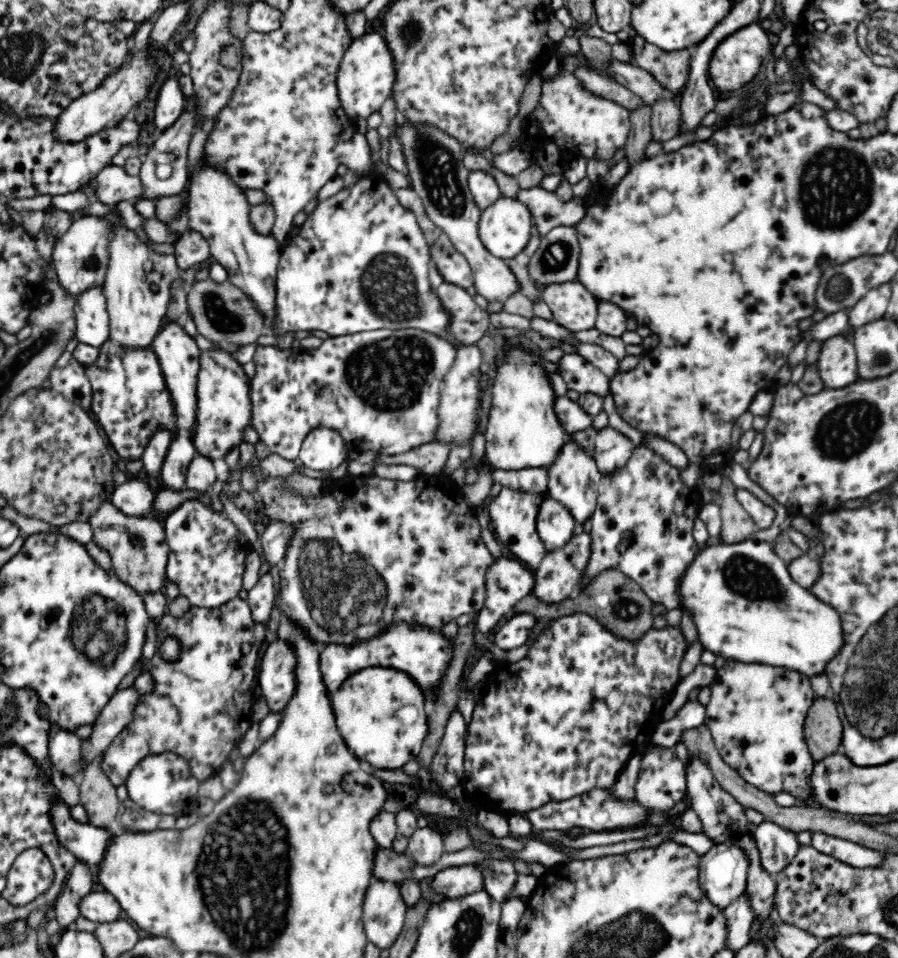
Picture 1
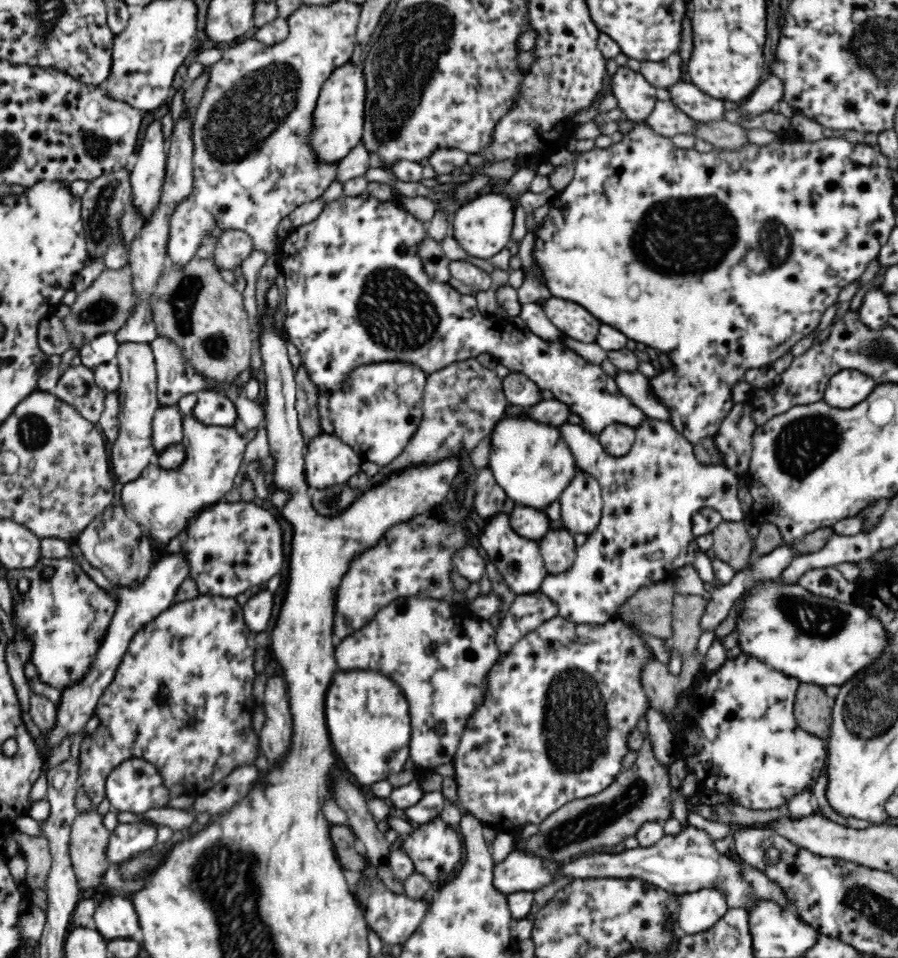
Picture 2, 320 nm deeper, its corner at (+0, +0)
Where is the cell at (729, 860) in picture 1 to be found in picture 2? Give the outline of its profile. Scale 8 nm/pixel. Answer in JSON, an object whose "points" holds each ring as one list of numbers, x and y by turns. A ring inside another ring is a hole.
{"points":[[700,890,681,896,676,923,681,934,690,935,712,928,727,912,725,896,718,890]]}

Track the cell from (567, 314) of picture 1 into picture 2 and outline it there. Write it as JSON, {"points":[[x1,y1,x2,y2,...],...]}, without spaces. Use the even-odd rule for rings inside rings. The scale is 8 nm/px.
{"points":[[550,297,544,304,545,313,566,337,584,343,596,343,600,322,582,306,562,298]]}

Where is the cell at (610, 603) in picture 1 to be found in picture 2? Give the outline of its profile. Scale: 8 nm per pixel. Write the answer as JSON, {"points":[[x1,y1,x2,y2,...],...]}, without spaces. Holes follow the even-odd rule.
{"points":[[653,583,643,588,619,608,617,618,633,622,636,628,662,640,670,641,673,613,673,583]]}

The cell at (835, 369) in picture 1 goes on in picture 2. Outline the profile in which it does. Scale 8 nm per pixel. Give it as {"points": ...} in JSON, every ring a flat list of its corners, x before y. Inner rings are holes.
{"points":[[844,369,834,373,825,388,823,401,831,408,850,410,866,400,877,384,862,371]]}

